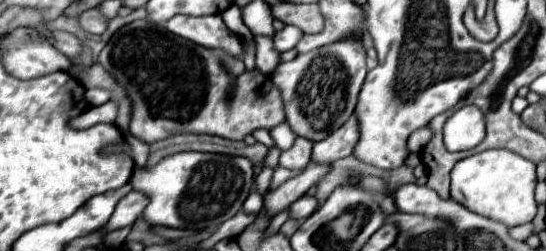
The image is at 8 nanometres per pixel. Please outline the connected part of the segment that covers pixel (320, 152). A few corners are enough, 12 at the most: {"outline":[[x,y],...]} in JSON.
{"outline":[[352,115],[330,137],[314,143],[312,159],[332,163],[352,155],[358,119]]}

